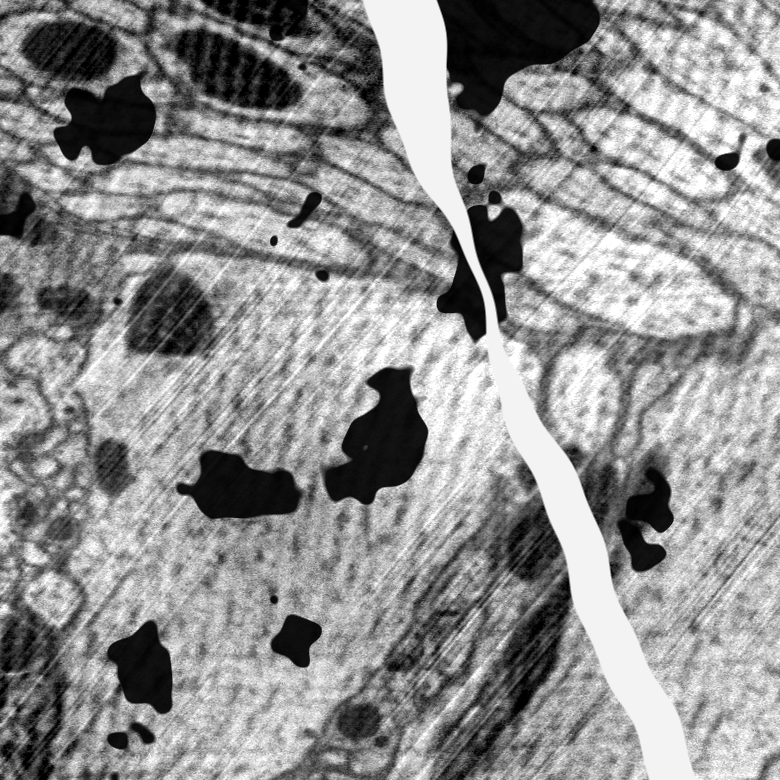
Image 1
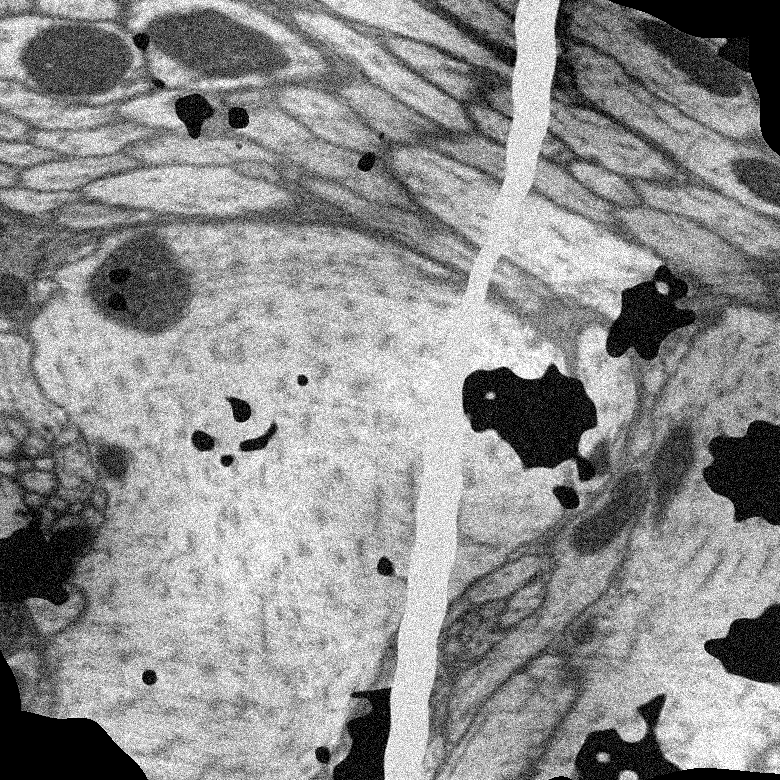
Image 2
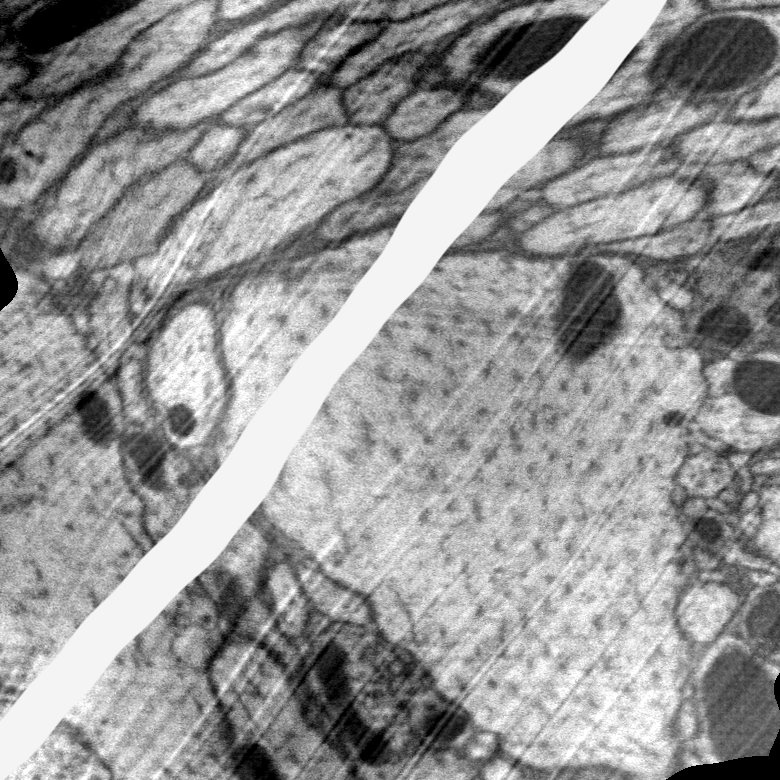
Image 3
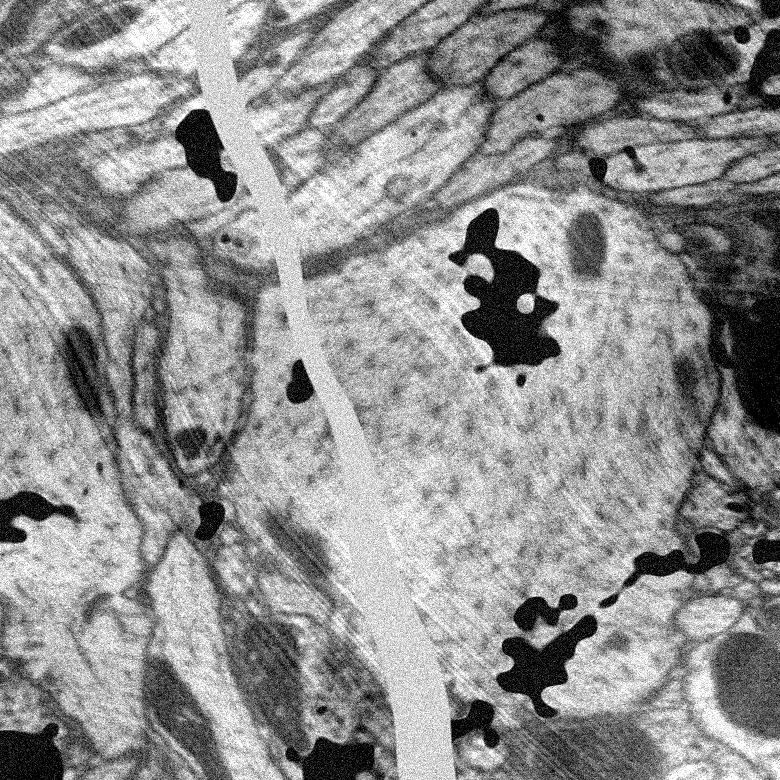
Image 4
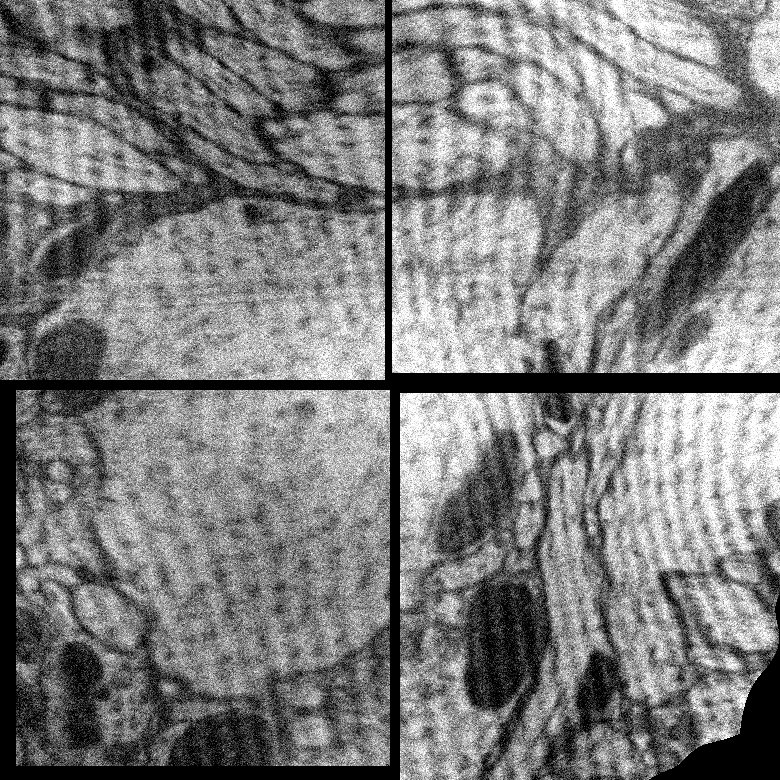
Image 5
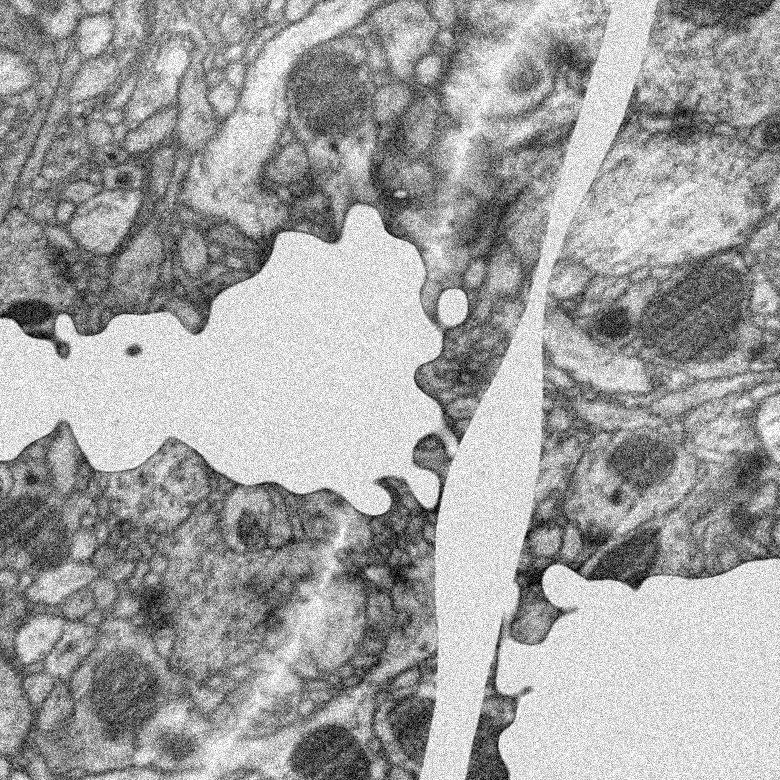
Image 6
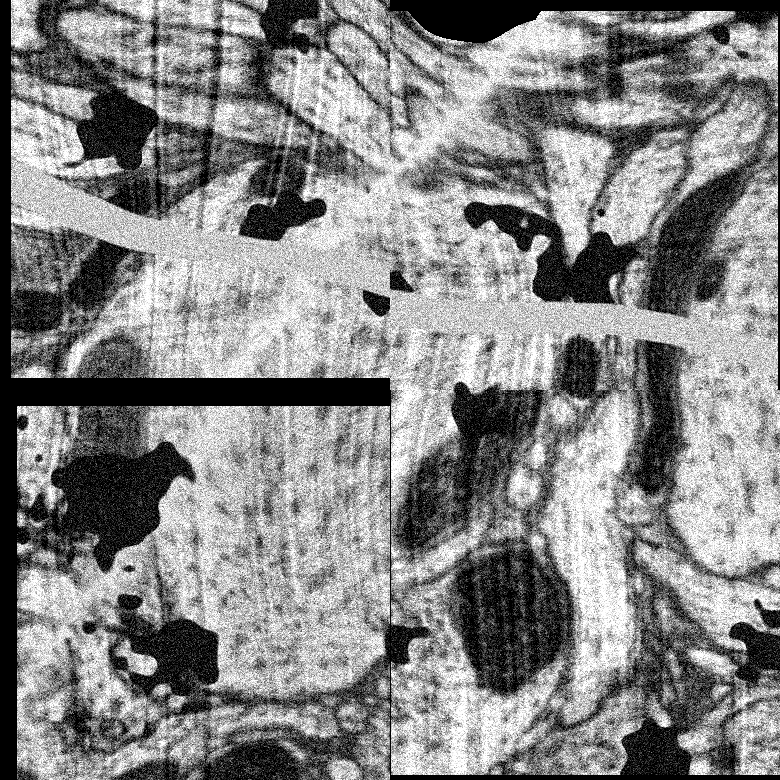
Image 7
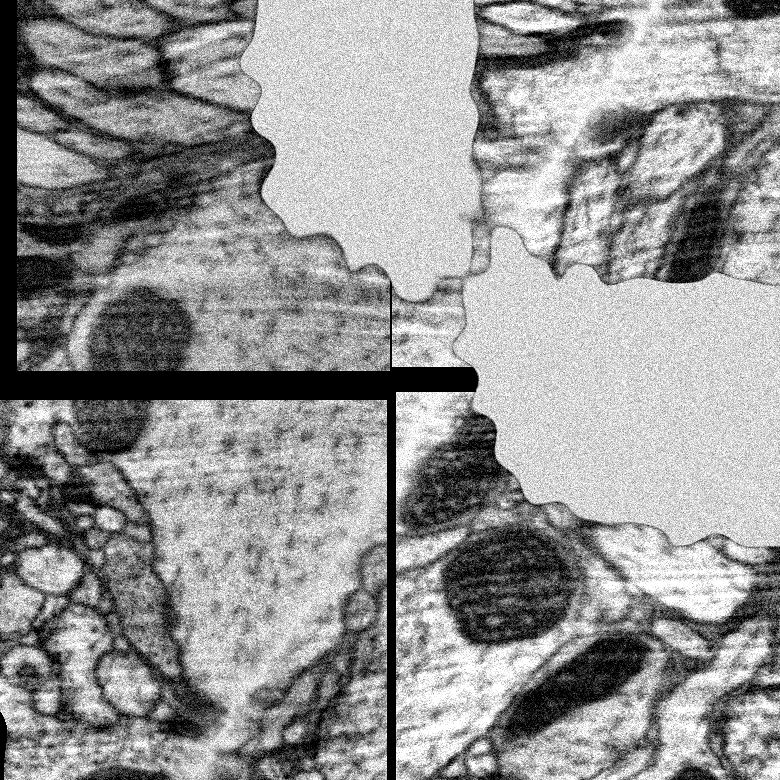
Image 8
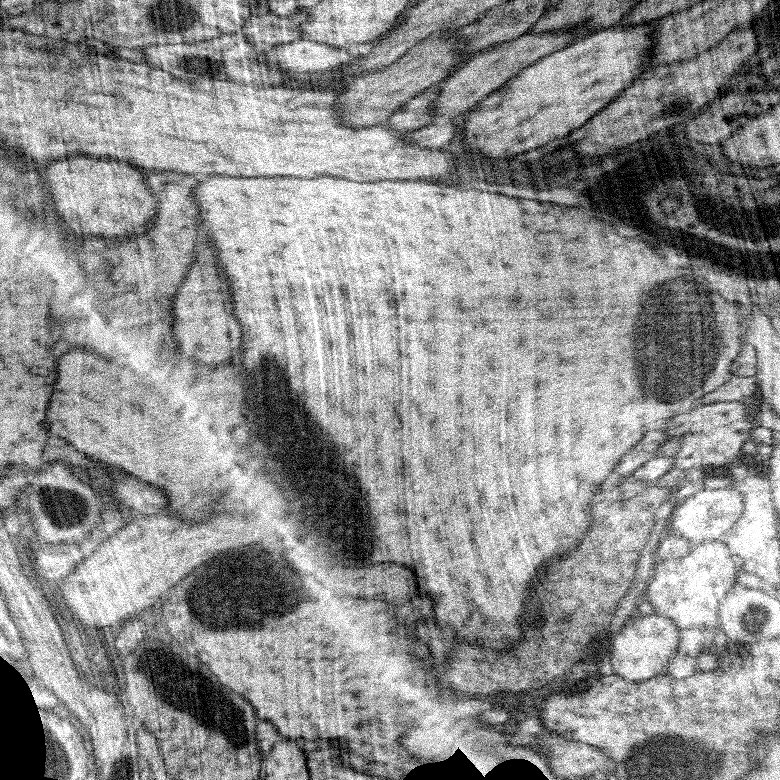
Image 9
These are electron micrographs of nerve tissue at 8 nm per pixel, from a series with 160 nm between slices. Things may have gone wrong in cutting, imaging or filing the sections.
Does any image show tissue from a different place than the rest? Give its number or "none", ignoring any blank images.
6

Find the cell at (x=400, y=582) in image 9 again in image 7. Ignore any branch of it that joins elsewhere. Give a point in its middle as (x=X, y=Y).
(x=400, y=575)

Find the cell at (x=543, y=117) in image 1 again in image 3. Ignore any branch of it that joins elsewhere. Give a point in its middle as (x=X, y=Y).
(x=283, y=90)

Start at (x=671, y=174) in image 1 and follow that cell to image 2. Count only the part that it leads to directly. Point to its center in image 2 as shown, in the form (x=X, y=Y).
(x=592, y=137)

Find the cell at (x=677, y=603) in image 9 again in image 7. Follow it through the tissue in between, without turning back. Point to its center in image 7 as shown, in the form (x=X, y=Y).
(x=100, y=697)

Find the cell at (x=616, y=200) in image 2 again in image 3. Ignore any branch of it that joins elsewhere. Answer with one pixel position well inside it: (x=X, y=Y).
(x=217, y=145)

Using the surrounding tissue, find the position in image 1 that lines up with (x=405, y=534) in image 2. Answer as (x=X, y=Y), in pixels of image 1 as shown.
(x=398, y=536)

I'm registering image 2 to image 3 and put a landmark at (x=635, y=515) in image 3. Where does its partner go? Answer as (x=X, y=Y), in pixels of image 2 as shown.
(x=147, y=513)

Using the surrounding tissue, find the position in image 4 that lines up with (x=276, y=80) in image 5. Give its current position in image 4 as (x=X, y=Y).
(x=510, y=31)

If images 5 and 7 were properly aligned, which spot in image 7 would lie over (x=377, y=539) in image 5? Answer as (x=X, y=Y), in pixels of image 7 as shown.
(x=360, y=582)

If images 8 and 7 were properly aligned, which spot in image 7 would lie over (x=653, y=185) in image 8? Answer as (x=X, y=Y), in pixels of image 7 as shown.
(x=639, y=202)

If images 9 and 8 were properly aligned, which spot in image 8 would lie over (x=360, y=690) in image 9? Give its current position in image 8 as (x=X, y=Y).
(x=372, y=726)

